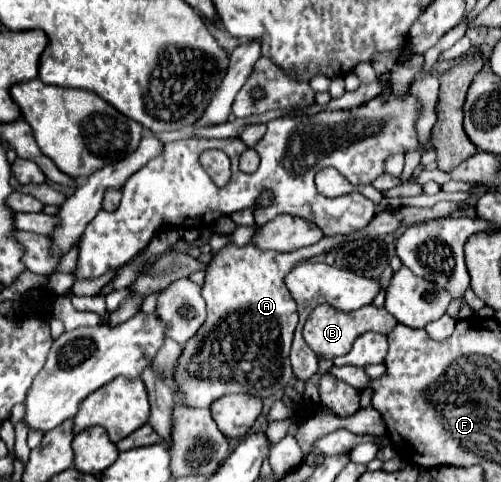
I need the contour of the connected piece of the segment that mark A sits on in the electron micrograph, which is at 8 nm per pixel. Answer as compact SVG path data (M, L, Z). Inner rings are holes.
M436 202L430 208L382 208L374 214L366 228L348 236L324 236L320 242L294 252L264 252L254 244L246 244L242 248L226 244L212 256L210 264L206 266L206 278L202 286L202 298L206 300L208 308L206 322L200 332L196 332L196 336L184 344L184 352L176 362L174 380L178 394L184 398L184 406L210 408L210 404L220 396L238 392L268 398L284 390L294 380L288 354L292 346L292 334L298 324L298 312L296 302L284 286L284 276L300 260L326 254L344 242L354 242L366 236L384 236L398 228L442 218L464 206L468 204Z

